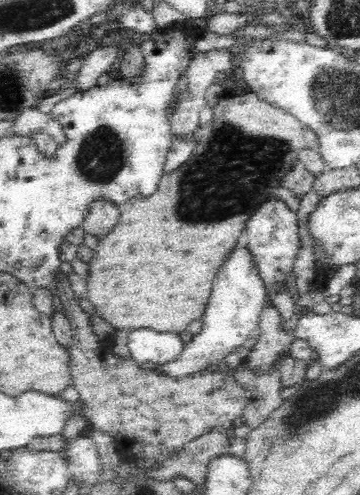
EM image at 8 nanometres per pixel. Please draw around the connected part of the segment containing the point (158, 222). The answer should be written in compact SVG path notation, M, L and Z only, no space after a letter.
M253 93L242 96L224 96L221 100L217 100L217 103L212 106L212 118L205 126L200 127L196 133L199 135L199 142L195 144L191 158L175 172L164 174L153 194L123 203L120 206L119 220L106 235L98 239L96 247L92 250L93 256L88 262L89 274L87 274L86 284L84 285L84 296L91 302L93 310L116 330L133 331L138 328L151 328L157 332L179 333L185 330L194 320L201 320L211 294L211 288L213 288L211 282L215 280L217 268L221 266L227 252L235 246L239 238L244 236L244 228L252 212L264 198L272 195L274 188L282 182L283 175L289 172L293 162L298 160L298 152L301 149L320 148L317 131L307 126L307 123L303 123L283 107L279 107L273 102L259 100L259 97Z

